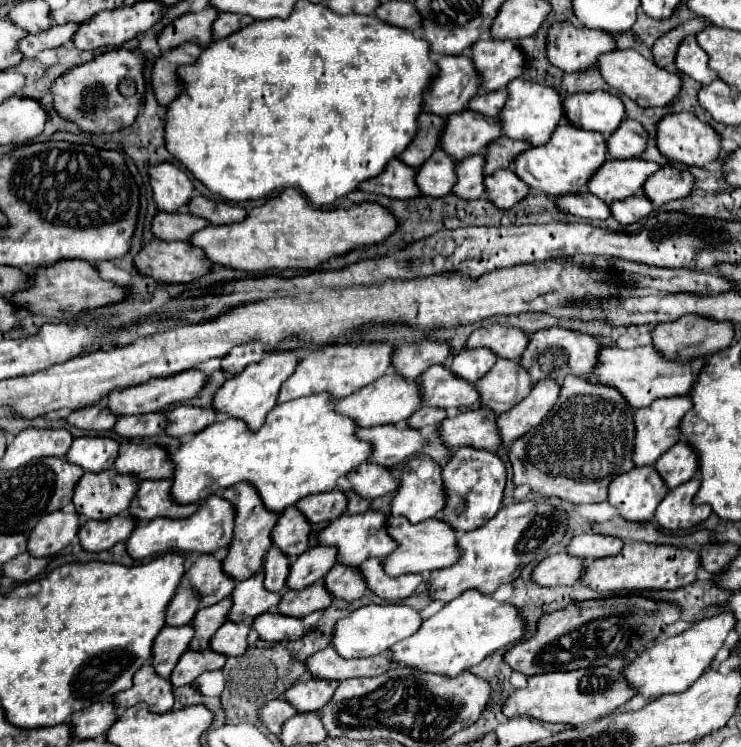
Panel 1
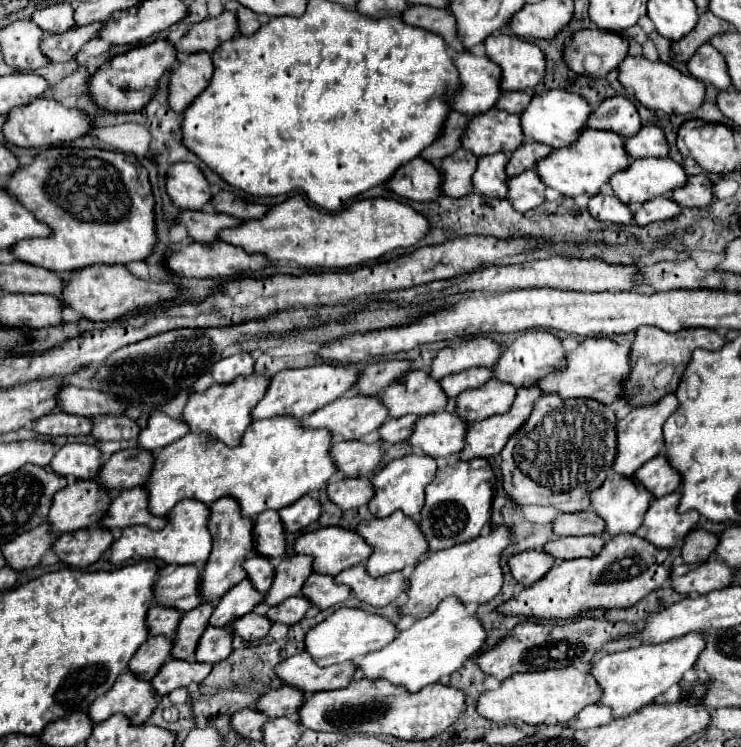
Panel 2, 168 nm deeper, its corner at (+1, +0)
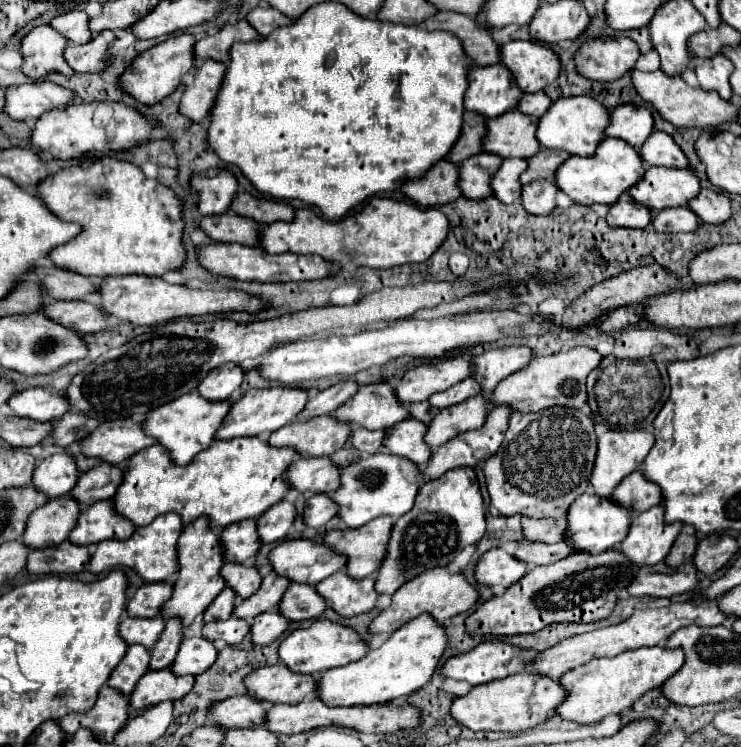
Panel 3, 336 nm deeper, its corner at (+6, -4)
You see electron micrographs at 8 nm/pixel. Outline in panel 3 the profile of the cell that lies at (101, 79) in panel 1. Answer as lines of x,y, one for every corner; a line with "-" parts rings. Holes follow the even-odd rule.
184,33
144,51
134,59
134,65
130,65
120,77
120,87
144,105
154,105
162,101
176,91
182,75
186,75
194,67
194,43
196,39
190,33

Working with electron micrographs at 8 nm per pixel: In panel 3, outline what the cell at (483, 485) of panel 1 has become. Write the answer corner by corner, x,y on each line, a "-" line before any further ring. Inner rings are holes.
458,467
444,473
444,477
426,481
410,513
398,517
386,545
386,555
374,575
374,589
380,595
392,595
410,579
426,569
446,567
466,545
476,545
486,531
484,501
476,475
470,467

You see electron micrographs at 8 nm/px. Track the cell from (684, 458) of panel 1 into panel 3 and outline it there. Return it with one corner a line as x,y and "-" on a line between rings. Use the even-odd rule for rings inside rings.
634,471
618,485
618,489
612,491
610,501
632,513
642,513
654,505
660,505
662,493
658,493
658,485
650,485
642,473

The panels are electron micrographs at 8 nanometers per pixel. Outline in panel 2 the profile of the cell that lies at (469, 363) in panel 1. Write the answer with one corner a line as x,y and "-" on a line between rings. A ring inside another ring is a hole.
471,367
471,369
463,369
459,373
451,373
449,377
443,377
441,387
449,397
457,397
465,389
481,387
491,377
493,377
491,367

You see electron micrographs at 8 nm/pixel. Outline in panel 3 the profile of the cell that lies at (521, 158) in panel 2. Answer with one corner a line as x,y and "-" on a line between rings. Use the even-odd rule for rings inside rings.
542,149
538,151
538,155
534,155
530,161
530,169
526,169
526,173
522,173
522,185
536,181
536,179
554,179
556,169
570,157
570,153
566,151
558,151
558,149

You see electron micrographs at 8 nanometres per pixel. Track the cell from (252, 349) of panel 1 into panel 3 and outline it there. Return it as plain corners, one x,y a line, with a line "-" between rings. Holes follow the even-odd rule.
222,365
200,381
198,393
208,401
226,401
236,389
240,389
242,381
244,373
238,365

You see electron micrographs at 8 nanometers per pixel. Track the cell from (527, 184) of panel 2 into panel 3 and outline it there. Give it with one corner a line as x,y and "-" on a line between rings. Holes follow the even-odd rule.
532,181
522,189
522,205
532,215
550,215
556,207
556,193
558,185
554,181

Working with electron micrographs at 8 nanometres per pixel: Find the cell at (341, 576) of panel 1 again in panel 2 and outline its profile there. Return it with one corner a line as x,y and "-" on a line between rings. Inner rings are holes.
313,573
309,577
309,581
305,581
301,593
309,601
313,601
313,605
317,605
319,609
327,609
331,605
343,603
351,595
351,589
347,585
335,583
335,579
331,575

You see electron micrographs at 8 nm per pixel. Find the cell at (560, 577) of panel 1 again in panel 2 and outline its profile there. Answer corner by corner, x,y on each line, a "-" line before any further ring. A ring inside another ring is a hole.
529,549
529,551
523,551
509,559
513,577
517,579
517,583
521,583
525,587
535,585
535,581
543,579
555,567
555,563
557,563
555,557
551,557
549,553
539,551
539,549

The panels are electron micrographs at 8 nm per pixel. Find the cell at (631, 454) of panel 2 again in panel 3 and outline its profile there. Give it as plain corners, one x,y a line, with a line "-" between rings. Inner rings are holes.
606,431
598,437
598,451
594,469
590,475
590,487
598,497
608,497
614,487
632,471
642,465
646,453
650,451
650,445
654,445
654,433
652,431

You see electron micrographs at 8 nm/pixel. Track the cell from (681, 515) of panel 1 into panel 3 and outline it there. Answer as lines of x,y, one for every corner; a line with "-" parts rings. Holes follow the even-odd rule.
656,505
632,519
628,535
620,543
620,551
632,565
652,567
668,555
680,529
682,525
678,523
664,523
662,505

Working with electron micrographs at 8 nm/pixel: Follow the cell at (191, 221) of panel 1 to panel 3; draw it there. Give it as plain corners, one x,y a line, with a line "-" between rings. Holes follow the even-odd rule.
224,213
202,217
200,229
220,243
240,243
240,245
258,245
260,243
260,225
252,219

